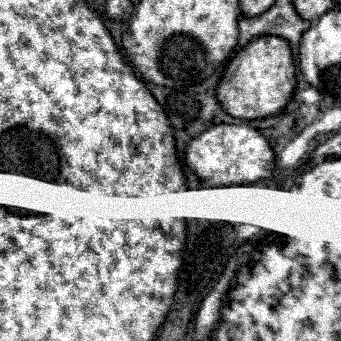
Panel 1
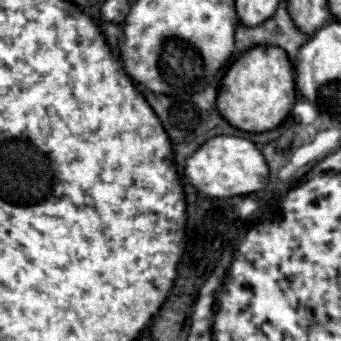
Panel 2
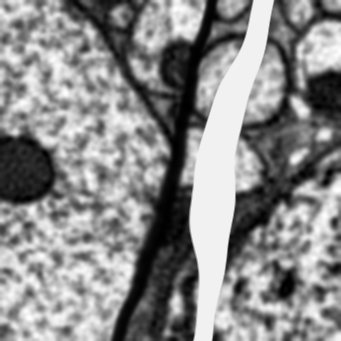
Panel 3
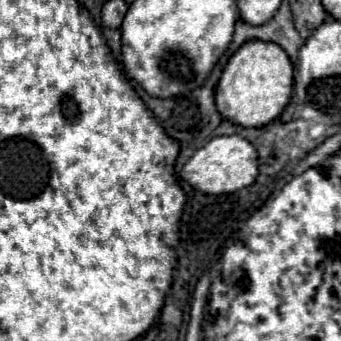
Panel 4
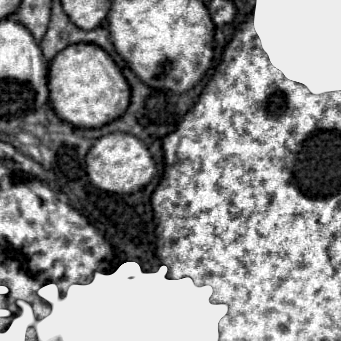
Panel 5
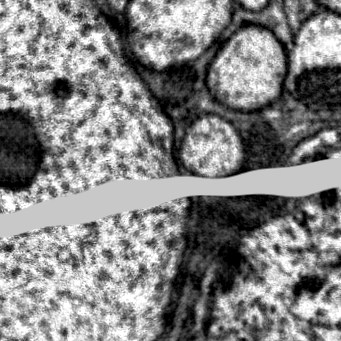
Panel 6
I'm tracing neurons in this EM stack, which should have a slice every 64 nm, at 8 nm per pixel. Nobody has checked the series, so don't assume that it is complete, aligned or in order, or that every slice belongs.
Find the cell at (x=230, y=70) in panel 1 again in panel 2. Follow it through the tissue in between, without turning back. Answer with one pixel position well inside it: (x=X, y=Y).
(x=259, y=91)

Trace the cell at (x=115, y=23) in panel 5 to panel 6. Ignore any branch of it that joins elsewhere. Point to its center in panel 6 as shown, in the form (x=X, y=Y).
(x=177, y=15)

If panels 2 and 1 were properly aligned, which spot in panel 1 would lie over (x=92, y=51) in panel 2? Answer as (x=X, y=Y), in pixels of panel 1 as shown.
(x=95, y=44)

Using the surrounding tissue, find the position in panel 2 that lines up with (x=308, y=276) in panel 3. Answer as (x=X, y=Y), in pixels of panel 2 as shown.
(x=310, y=280)

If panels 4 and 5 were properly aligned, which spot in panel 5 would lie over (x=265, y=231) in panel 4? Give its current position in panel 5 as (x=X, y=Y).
(x=74, y=235)

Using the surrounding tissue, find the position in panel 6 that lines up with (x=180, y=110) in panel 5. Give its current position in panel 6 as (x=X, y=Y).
(x=159, y=91)

